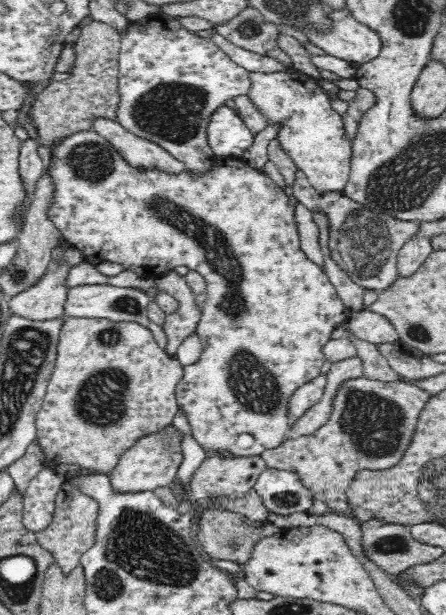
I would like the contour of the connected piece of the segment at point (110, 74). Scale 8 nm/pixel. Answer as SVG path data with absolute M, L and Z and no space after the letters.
M94 21L84 25L80 38L74 44L76 68L69 76L56 77L48 88L36 94L30 117L40 131L38 143L45 147L64 135L81 130L93 130L93 118L115 119L119 105L118 75L121 35L104 22Z

